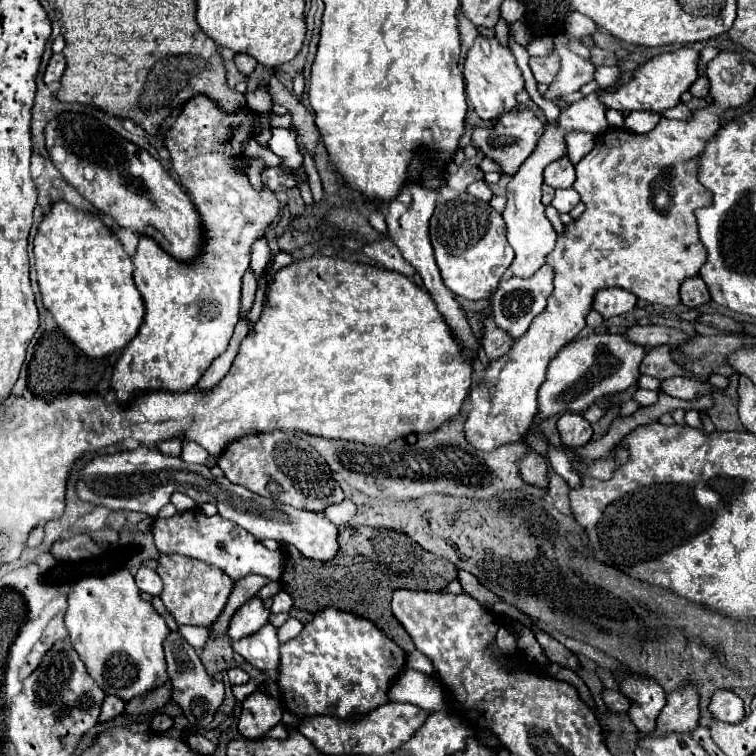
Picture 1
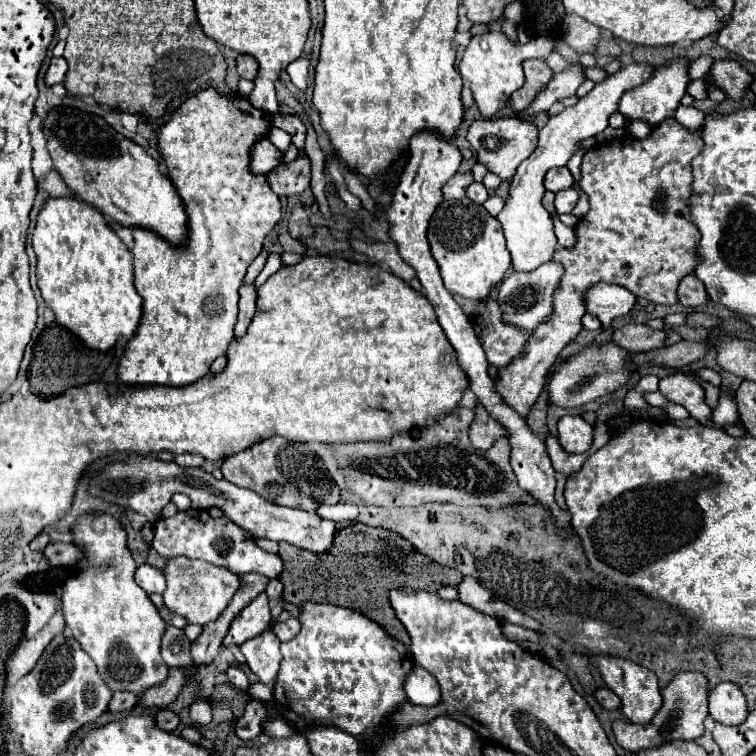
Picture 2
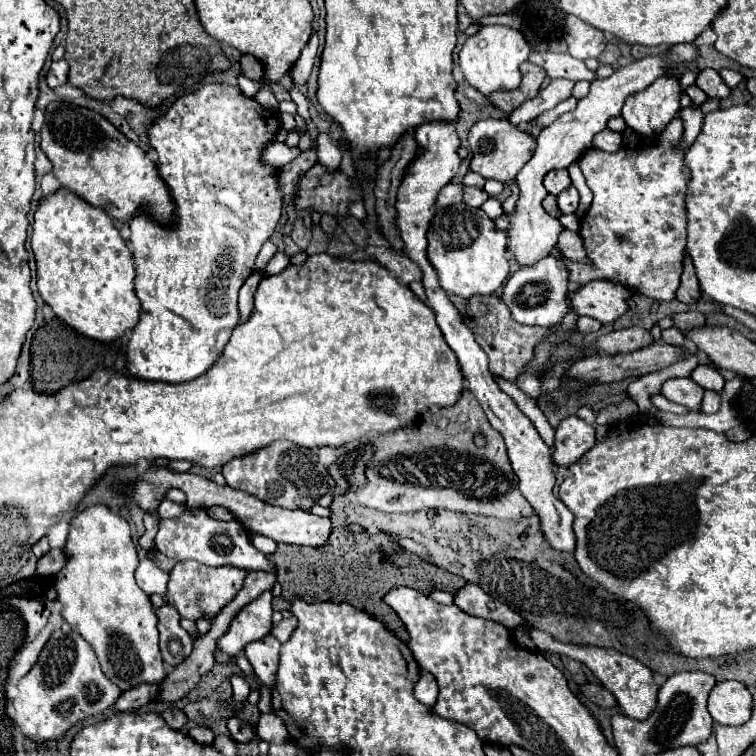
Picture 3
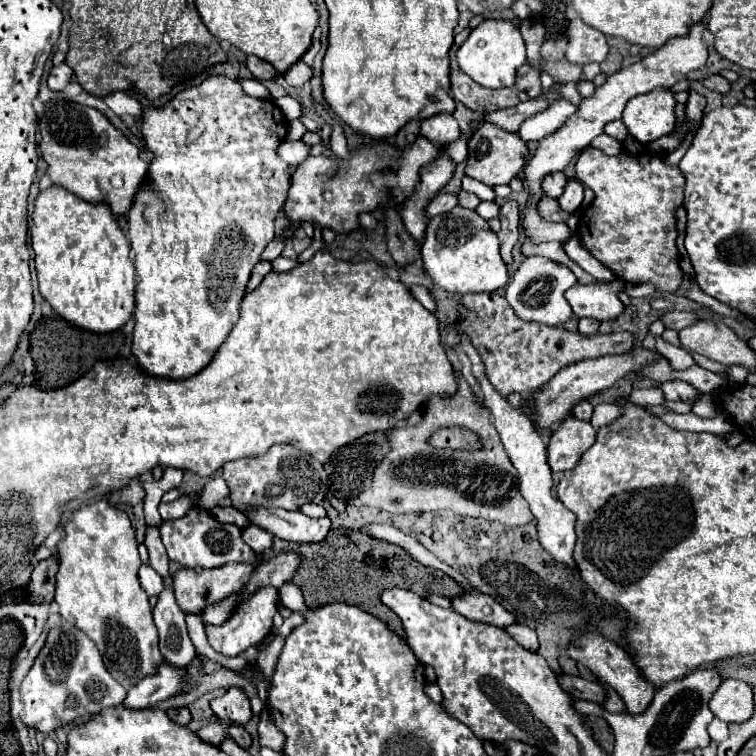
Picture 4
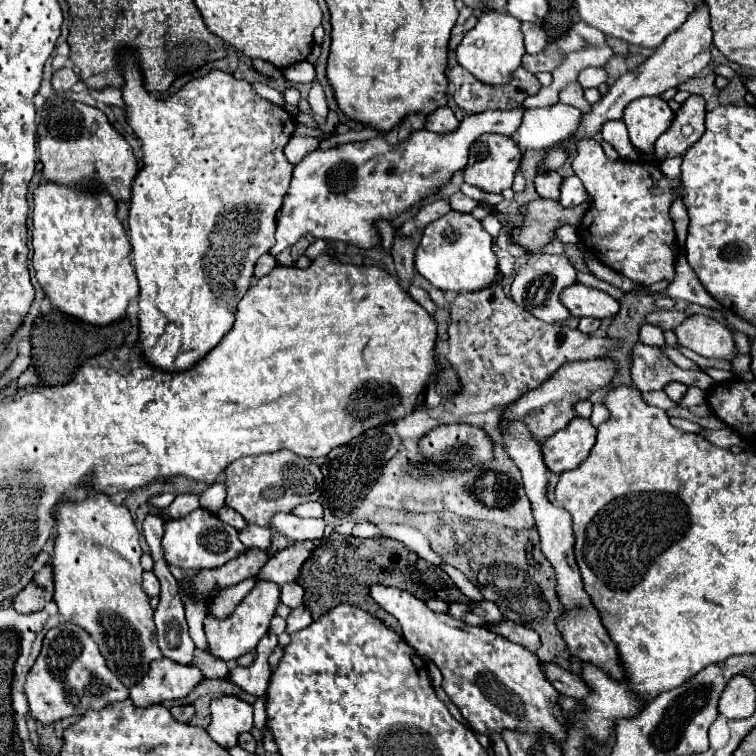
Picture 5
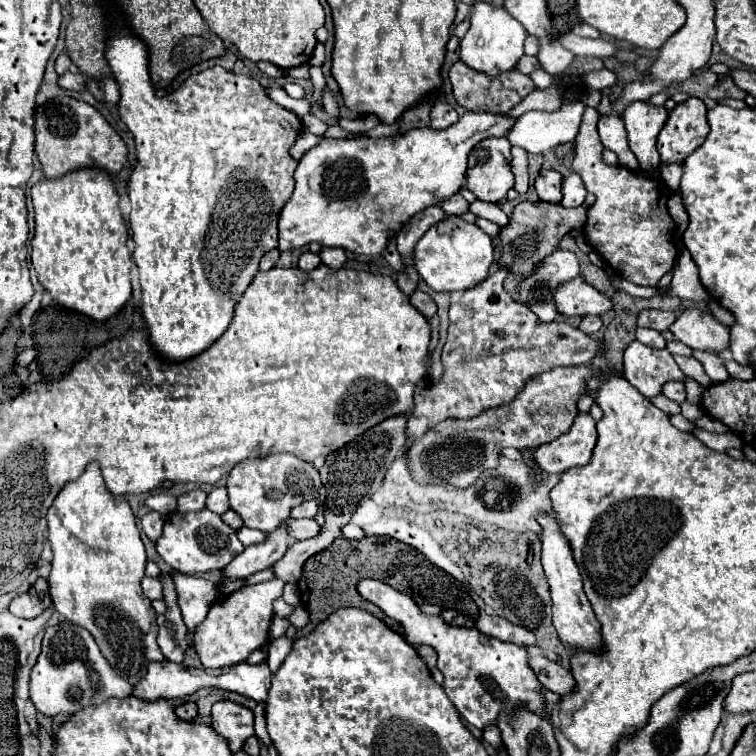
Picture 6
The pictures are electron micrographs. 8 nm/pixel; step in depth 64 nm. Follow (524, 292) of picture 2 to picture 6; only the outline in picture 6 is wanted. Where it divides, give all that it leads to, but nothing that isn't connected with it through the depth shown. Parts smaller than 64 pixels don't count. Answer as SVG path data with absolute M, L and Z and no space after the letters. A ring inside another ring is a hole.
M556 250L536 270L534 276L522 280L520 300L542 320L552 322L558 318L552 296L560 282L568 282L580 272L580 262L574 252Z

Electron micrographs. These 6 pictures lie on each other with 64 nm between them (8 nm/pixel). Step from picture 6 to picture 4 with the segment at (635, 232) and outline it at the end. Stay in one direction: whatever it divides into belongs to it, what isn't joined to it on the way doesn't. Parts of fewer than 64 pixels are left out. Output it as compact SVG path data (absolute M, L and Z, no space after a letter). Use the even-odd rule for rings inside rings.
M568 82L561 86L561 99L567 100L572 104L579 106L583 97L578 93L577 83ZM586 146L576 160L576 176L594 192L594 202L584 210L578 222L578 238L582 246L614 276L628 284L654 284L660 294L672 294L682 280L682 270L678 266L678 248L676 248L676 218L674 212L684 198L684 180L678 166L668 166L660 156L632 156L620 152L618 156L606 156L594 146Z

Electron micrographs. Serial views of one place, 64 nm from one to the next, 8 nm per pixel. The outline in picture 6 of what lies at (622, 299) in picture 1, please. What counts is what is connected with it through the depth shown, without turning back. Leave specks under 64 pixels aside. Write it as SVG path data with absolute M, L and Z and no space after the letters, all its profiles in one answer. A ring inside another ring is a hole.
M582 274L572 278L570 282L562 282L556 288L554 304L562 316L600 316L612 308L612 302L594 286L590 286Z

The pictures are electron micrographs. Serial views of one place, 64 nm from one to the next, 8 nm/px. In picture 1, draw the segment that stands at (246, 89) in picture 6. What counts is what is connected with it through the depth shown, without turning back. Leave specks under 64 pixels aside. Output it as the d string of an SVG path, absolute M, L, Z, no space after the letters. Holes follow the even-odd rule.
M194 96L188 100L178 116L178 120L168 128L164 146L170 152L172 174L186 188L198 216L202 222L202 248L194 260L178 262L174 256L166 254L160 244L150 236L140 236L134 254L134 282L142 294L146 314L144 322L132 342L124 348L120 360L114 366L112 388L116 390L118 402L128 402L136 392L142 390L190 390L198 384L208 366L228 348L234 326L240 316L240 286L246 268L250 266L250 254L256 240L264 236L268 226L276 220L280 212L280 202L276 194L268 188L256 190L248 176L236 166L242 156L242 146L254 138L256 112L248 106L236 112L226 112L208 96Z

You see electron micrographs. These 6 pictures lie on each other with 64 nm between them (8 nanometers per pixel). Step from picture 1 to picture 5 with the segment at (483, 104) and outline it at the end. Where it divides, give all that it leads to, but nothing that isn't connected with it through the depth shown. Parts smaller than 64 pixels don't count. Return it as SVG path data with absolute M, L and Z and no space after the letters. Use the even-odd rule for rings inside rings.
M484 10L478 16L476 26L456 48L458 64L486 84L506 84L510 74L520 66L524 54L524 34L520 30L520 22L514 16L496 10Z

